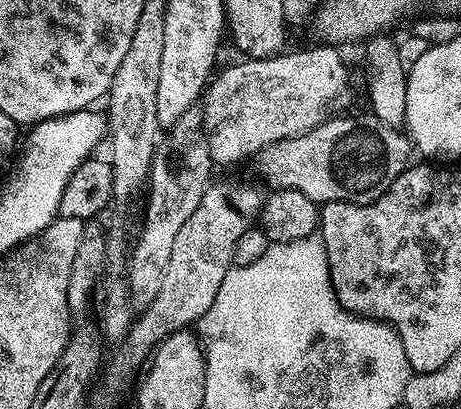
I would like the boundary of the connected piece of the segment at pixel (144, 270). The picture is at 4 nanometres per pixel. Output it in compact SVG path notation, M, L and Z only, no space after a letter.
M193 108L164 133L162 142L155 148L149 185L145 190L147 215L143 218L143 231L140 232L139 239L130 247L129 265L126 267L127 274L125 273L127 288L136 311L147 310L149 304L157 300L157 292L161 292L165 271L169 268L173 244L177 241L177 232L181 232L185 220L193 216L197 204L201 204L205 188L213 181L211 143L204 130L202 109Z

